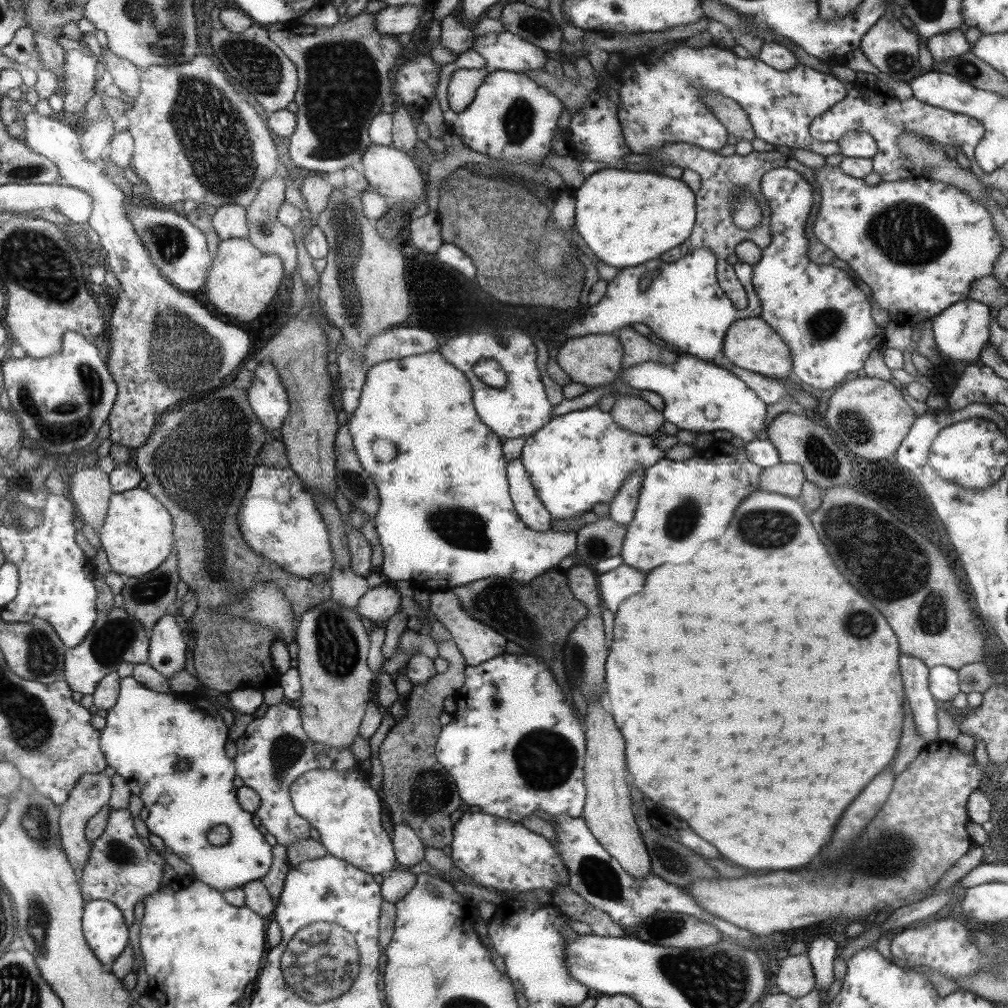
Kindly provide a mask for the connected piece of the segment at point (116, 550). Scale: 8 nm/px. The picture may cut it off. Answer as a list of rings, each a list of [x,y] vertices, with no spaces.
[[[140,487],[132,488],[126,492],[114,493],[109,517],[100,538],[114,571],[139,577],[156,570],[170,556],[174,544],[172,518],[155,495]]]

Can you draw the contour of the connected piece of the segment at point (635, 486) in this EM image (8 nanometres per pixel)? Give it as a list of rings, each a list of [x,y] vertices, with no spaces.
[[[637,469],[630,478],[622,484],[621,490],[610,504],[609,512],[612,520],[618,522],[618,526],[627,528],[634,520],[638,502],[641,496],[642,479],[646,469]]]

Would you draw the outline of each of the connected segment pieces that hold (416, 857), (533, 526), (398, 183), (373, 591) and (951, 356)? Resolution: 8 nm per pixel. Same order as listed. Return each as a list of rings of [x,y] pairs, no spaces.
[[[396,825],[393,831],[394,850],[397,851],[401,868],[410,869],[416,866],[425,855],[424,844],[414,830],[405,825]]]
[[[516,458],[516,460],[509,461],[507,466],[509,493],[512,495],[518,514],[524,519],[530,530],[550,532],[553,517],[542,504],[540,496],[536,494],[532,480],[522,465],[522,460]]]
[[[371,144],[362,156],[361,164],[364,165],[364,175],[368,179],[368,186],[386,196],[391,203],[406,204],[407,206],[416,206],[420,202],[427,200],[426,183],[422,179],[422,174],[418,166],[414,163],[410,153],[398,150],[391,146],[382,146],[380,144]]]
[[[392,586],[371,588],[358,602],[356,612],[372,625],[385,625],[390,617],[400,615],[400,593]]]
[[[970,298],[957,302],[932,320],[934,341],[942,360],[978,364],[980,353],[989,343],[990,307]]]

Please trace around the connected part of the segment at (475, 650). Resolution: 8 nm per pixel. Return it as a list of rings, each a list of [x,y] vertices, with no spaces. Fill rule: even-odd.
[[[452,590],[432,592],[428,601],[430,601],[430,611],[438,619],[440,626],[448,629],[450,638],[454,640],[458,650],[464,655],[466,665],[478,666],[506,652],[508,639],[505,635],[498,633],[493,627],[486,626],[486,623],[482,623],[482,621],[478,621],[478,618],[468,614],[461,604],[461,599]]]

